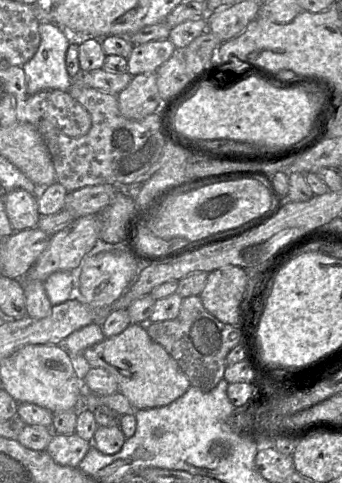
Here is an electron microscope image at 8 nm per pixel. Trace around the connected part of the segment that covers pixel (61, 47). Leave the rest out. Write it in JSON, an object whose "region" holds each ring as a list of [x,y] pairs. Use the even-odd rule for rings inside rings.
{"region":[[[41,22],[39,32],[41,36],[40,45],[35,55],[22,66],[26,76],[28,94],[33,95],[43,90],[52,89],[69,91],[72,78],[66,69],[66,53],[73,37],[51,22]]]}

